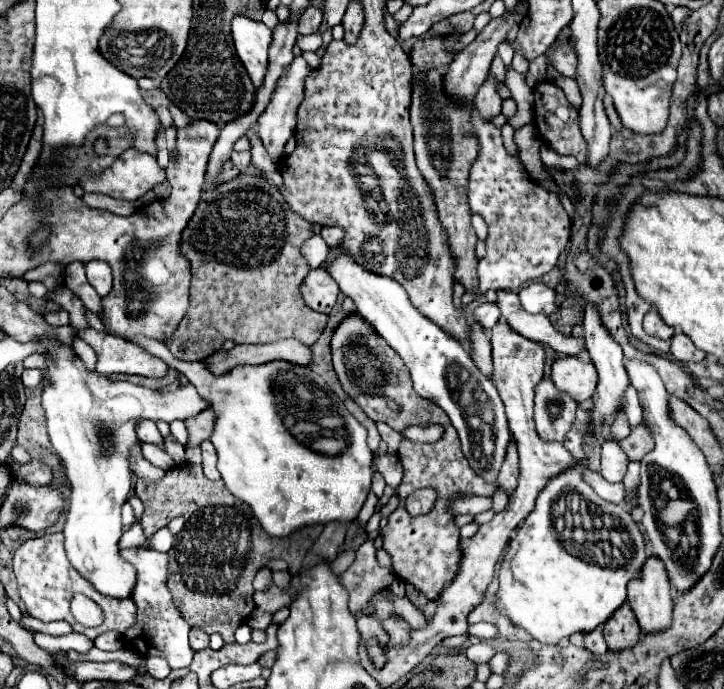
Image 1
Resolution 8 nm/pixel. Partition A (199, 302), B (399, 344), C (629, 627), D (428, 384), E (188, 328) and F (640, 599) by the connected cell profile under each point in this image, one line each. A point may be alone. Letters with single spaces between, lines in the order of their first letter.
A E
B D
C
F

